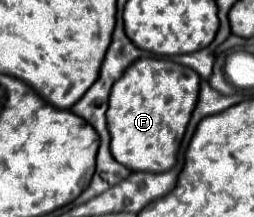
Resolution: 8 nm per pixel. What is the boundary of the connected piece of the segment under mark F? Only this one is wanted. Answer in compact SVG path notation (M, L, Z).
M141 57L113 85L107 109L107 129L111 133L113 157L131 171L167 171L175 165L175 155L197 103L201 77L179 63L155 57Z

